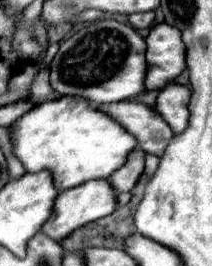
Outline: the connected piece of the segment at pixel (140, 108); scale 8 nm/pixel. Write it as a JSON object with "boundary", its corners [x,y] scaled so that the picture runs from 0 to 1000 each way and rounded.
{"boundary":[[[566,380],[528,395],[462,395],[462,410],[491,410],[491,425],[575,462],[585,485],[651,523],[651,553],[689,575],[764,590],[774,560],[821,515],[802,470],[755,440],[755,425],[679,387]]]}

